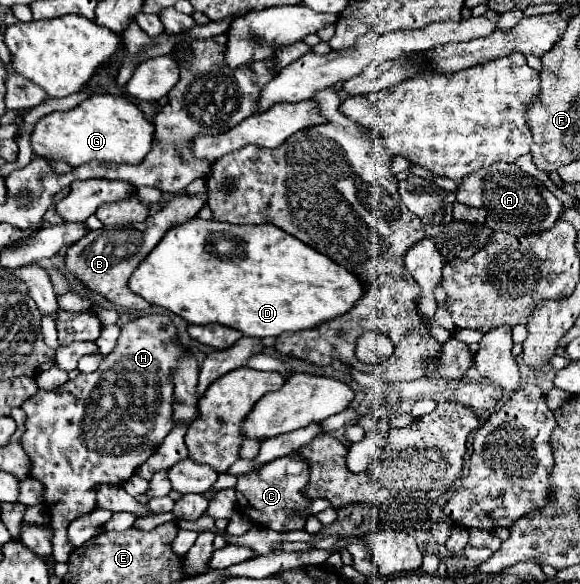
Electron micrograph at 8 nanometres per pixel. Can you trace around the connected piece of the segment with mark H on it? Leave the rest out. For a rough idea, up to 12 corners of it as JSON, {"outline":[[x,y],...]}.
{"outline":[[165,314],[21,406],[57,562],[95,486],[129,480],[173,430],[187,350]]}

